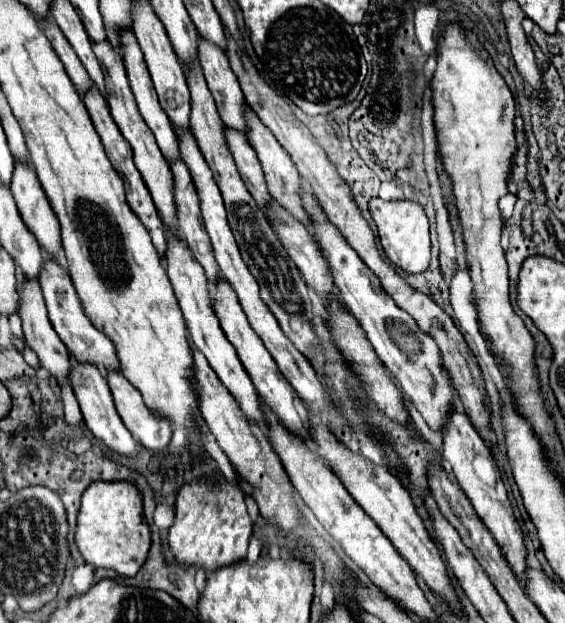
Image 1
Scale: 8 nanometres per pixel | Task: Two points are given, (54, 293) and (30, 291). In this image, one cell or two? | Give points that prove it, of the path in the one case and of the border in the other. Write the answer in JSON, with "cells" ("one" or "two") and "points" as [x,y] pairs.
{"cells":"two","points":[[38,280],[44,300],[46,301],[46,308],[52,328],[55,329],[60,340],[67,346],[74,362]]}

